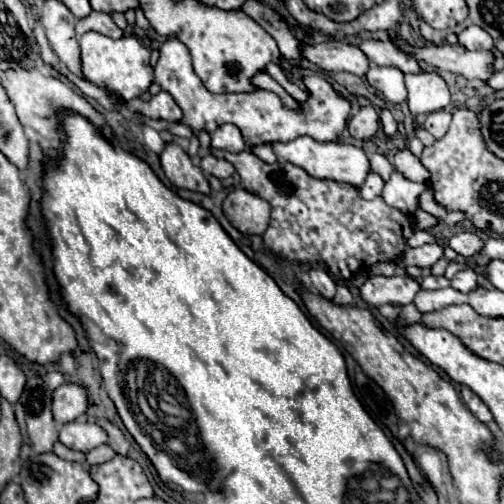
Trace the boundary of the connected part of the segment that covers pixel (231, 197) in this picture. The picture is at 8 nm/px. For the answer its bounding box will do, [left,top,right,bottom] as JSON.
[224,189,270,235]

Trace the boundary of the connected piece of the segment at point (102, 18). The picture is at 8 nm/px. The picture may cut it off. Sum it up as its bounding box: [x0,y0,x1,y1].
[76,11,124,39]

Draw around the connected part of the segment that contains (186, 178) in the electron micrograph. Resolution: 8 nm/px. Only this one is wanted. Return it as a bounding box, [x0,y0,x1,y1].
[160,143,210,195]

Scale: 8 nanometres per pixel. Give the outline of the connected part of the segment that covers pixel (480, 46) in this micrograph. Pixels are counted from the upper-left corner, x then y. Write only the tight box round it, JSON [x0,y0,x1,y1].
[458,25,494,51]

